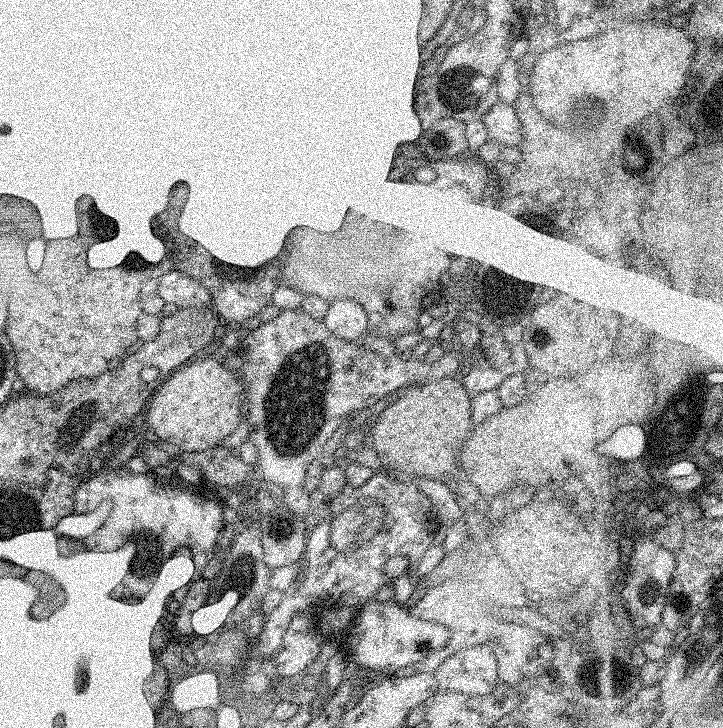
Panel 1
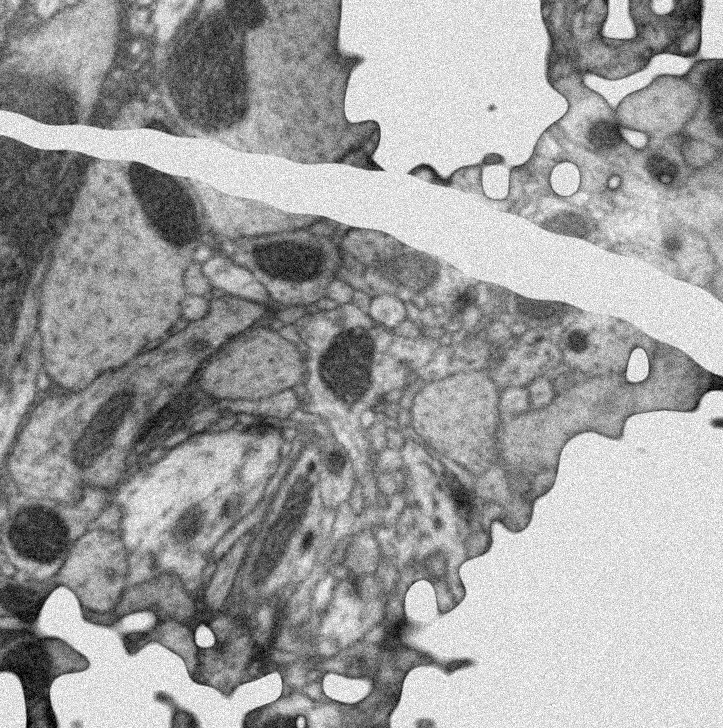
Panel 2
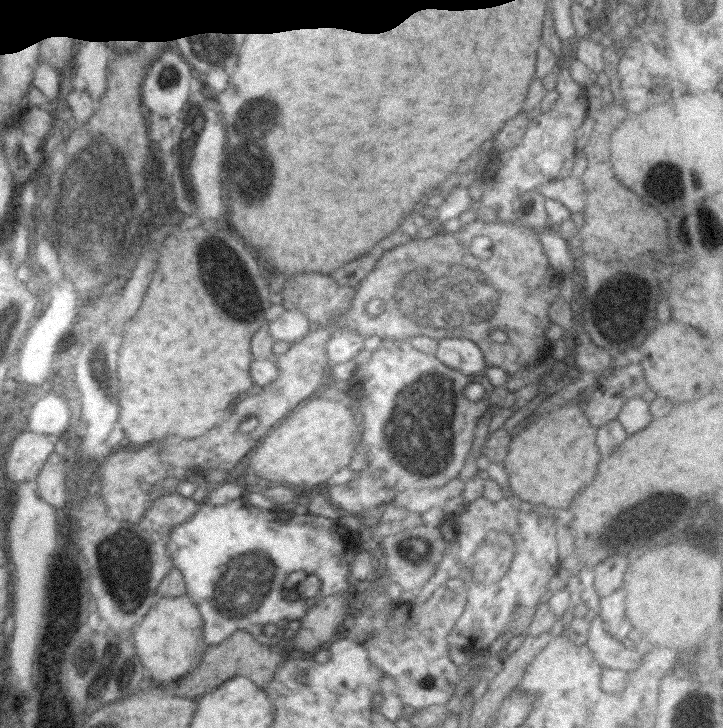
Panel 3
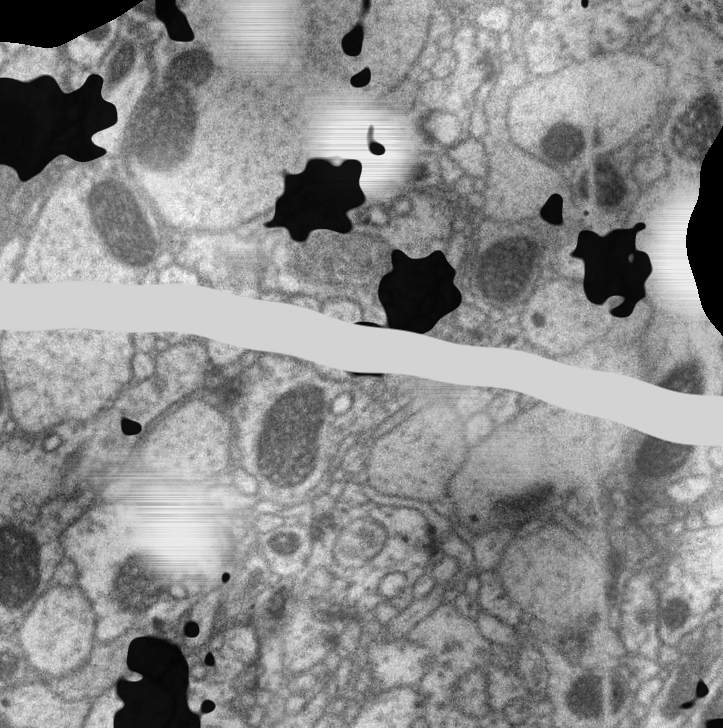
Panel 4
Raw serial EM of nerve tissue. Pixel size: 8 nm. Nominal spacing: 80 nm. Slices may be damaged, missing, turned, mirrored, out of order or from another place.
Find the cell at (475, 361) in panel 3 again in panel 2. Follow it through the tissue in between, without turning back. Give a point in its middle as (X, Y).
(389, 311)

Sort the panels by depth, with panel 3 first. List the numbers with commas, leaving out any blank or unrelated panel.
3, 4, 1, 2

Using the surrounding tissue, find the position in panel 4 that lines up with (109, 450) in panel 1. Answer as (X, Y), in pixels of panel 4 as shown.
(105, 486)

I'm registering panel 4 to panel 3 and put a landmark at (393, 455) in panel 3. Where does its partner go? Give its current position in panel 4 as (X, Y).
(260, 464)

